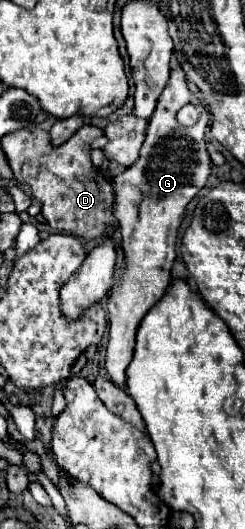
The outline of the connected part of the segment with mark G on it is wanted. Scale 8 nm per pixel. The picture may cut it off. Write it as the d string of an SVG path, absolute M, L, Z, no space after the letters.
M175 66L149 120L139 160L133 166L129 166L123 174L113 178L115 216L121 224L121 248L125 252L127 272L123 276L121 286L115 286L109 294L109 340L105 370L109 374L109 380L121 390L125 390L125 372L133 358L137 326L149 312L149 308L159 300L159 296L163 296L169 284L171 266L175 260L177 232L185 214L185 206L205 186L213 166L207 154L205 128L209 122L209 114L205 106L197 106L197 124L181 126L177 122L177 112L185 104L191 104L191 100L193 94L185 84L185 74L181 66Z

